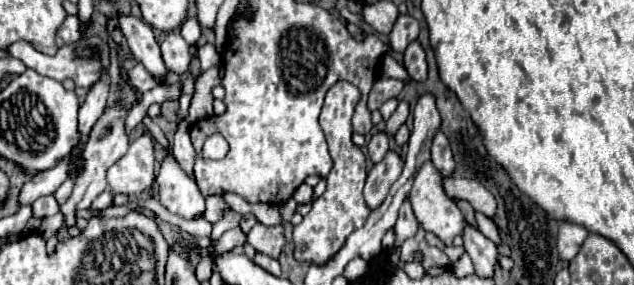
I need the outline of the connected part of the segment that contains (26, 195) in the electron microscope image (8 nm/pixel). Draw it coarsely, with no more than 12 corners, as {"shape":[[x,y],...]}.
{"shape":[[69,159],[33,175],[19,191],[19,205],[53,195],[69,177]]}

